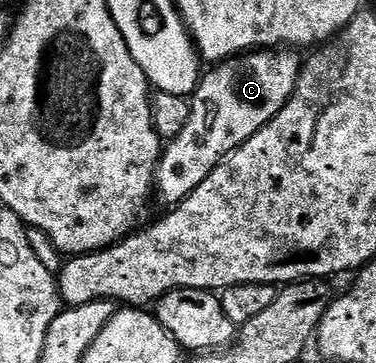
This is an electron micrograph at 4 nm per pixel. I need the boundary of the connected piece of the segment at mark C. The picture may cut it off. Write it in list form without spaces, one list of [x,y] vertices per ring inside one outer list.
[[[289,47],[250,51],[220,62],[216,67],[210,68],[213,69],[210,73],[208,70],[202,76],[196,93],[191,97],[191,115],[187,119],[187,127],[183,127],[181,134],[164,146],[161,160],[157,162],[155,193],[166,201],[166,206],[176,207],[180,201],[184,201],[226,157],[236,153],[244,141],[251,139],[267,122],[275,119],[275,115],[279,115],[279,111],[291,99],[297,80],[301,77],[303,61],[293,53],[296,52]]]

